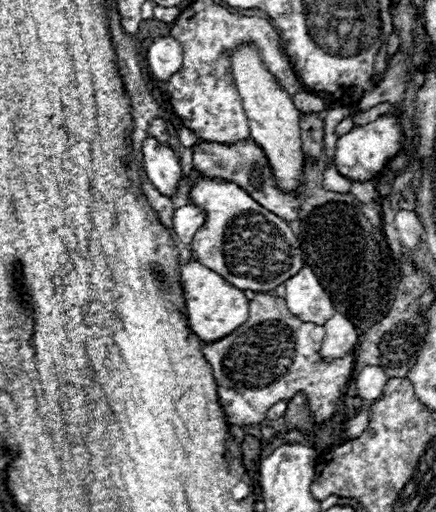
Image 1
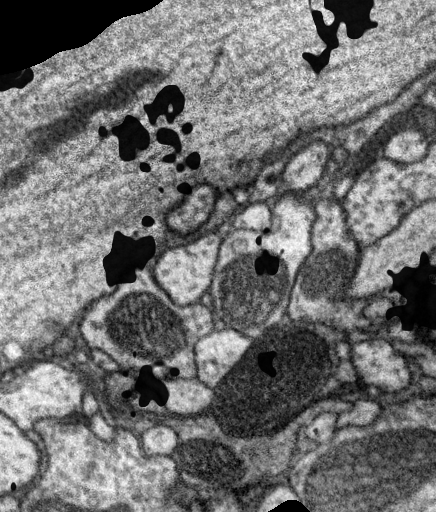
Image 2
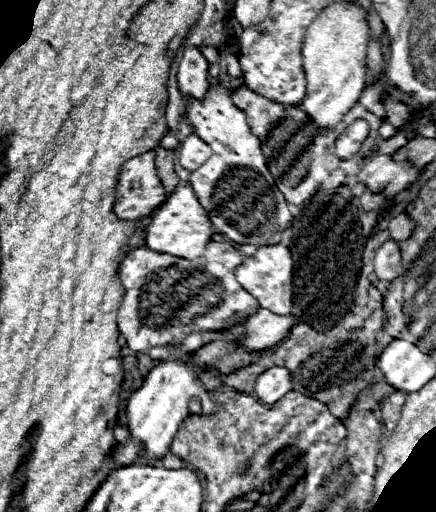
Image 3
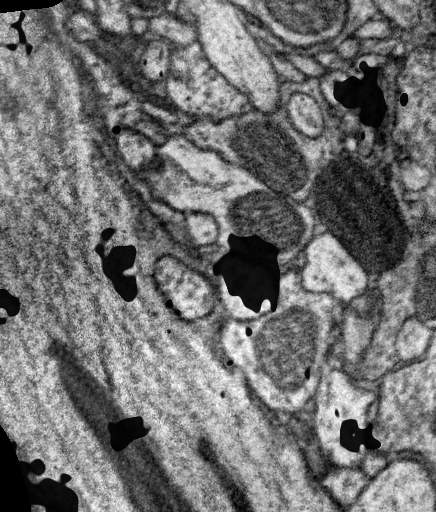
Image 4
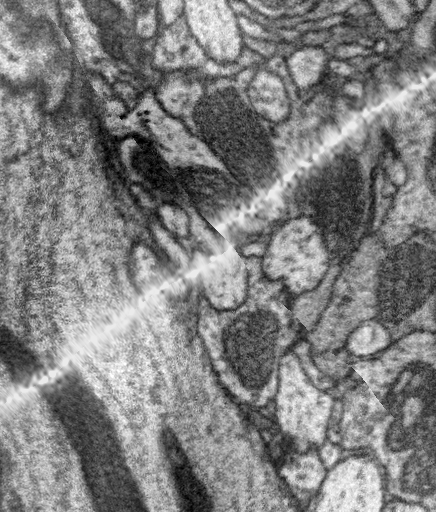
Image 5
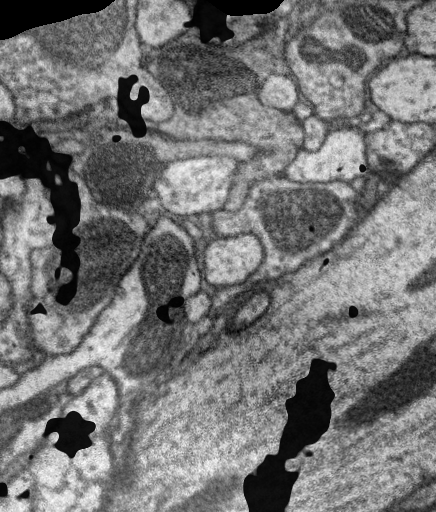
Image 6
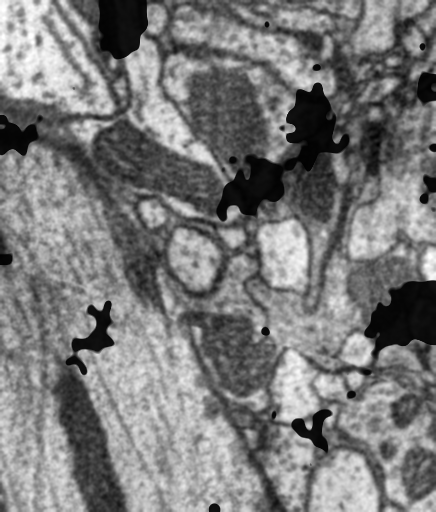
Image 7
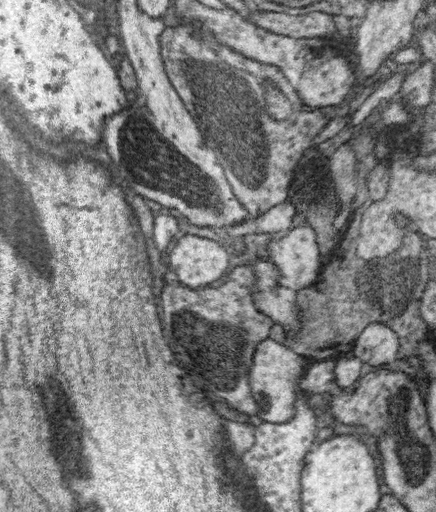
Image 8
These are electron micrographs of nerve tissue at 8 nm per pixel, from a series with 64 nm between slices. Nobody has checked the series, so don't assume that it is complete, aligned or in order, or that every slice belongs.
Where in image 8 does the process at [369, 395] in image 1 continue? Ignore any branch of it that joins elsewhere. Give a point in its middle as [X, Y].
[377, 346]

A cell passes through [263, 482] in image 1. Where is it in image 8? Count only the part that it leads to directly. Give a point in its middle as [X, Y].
[276, 377]

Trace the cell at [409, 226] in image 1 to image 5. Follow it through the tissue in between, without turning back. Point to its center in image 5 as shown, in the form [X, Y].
[398, 172]

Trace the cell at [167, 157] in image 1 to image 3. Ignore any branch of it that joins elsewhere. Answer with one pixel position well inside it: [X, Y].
[193, 75]

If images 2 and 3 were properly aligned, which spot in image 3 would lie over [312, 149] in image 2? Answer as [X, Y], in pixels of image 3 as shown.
[189, 69]

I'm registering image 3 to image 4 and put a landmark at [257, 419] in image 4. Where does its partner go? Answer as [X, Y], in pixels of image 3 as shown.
[104, 337]

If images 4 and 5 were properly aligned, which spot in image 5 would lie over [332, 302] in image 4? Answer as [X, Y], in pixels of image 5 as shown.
[286, 291]

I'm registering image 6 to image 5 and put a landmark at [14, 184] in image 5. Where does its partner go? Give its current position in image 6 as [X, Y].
[183, 481]

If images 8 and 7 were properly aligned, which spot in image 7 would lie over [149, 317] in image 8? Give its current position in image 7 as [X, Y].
[176, 330]

